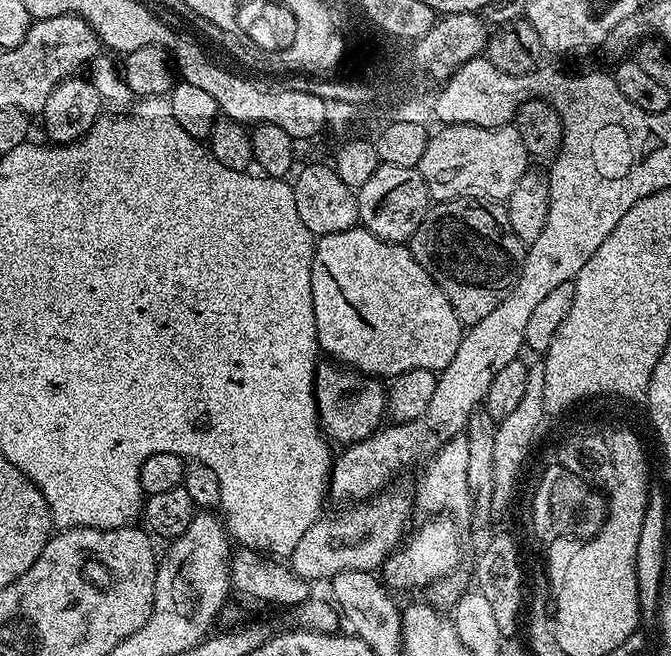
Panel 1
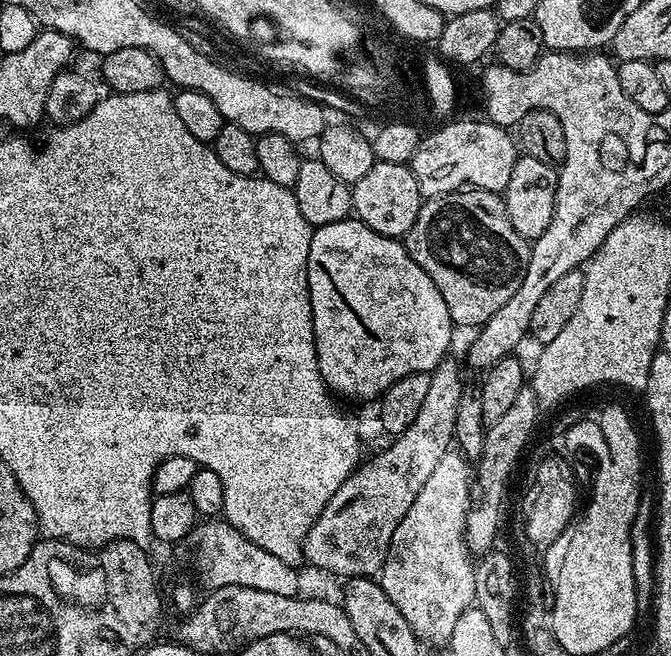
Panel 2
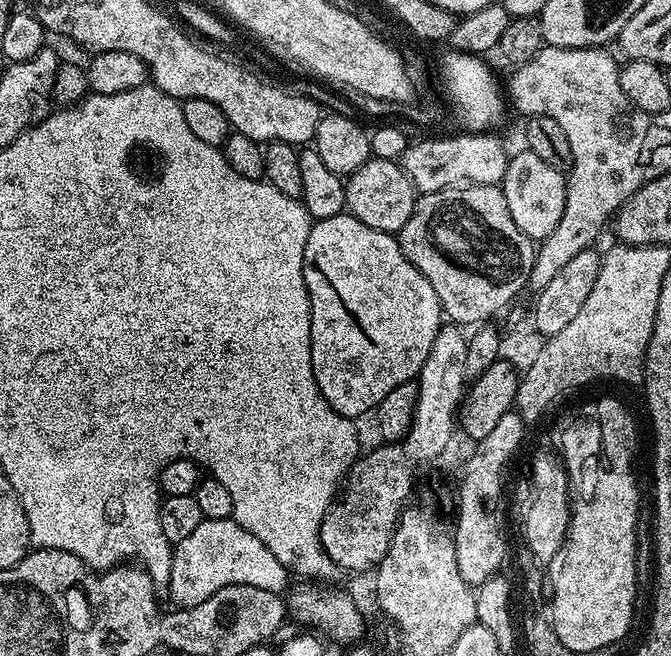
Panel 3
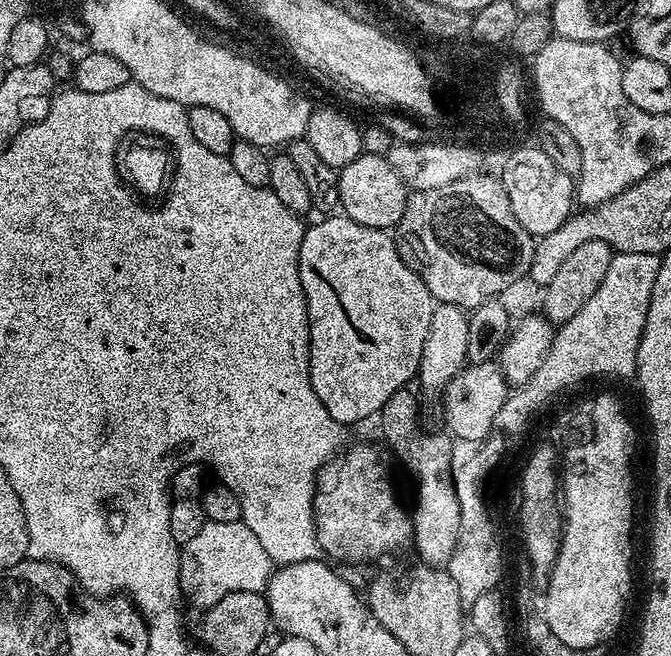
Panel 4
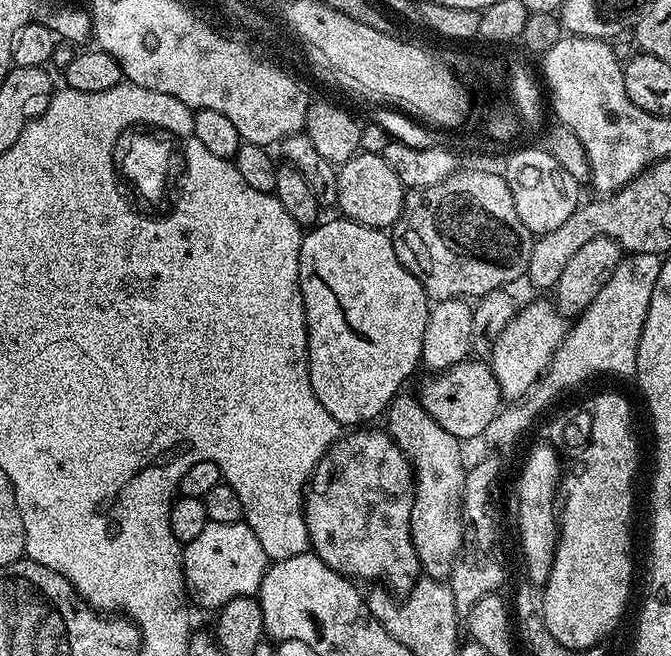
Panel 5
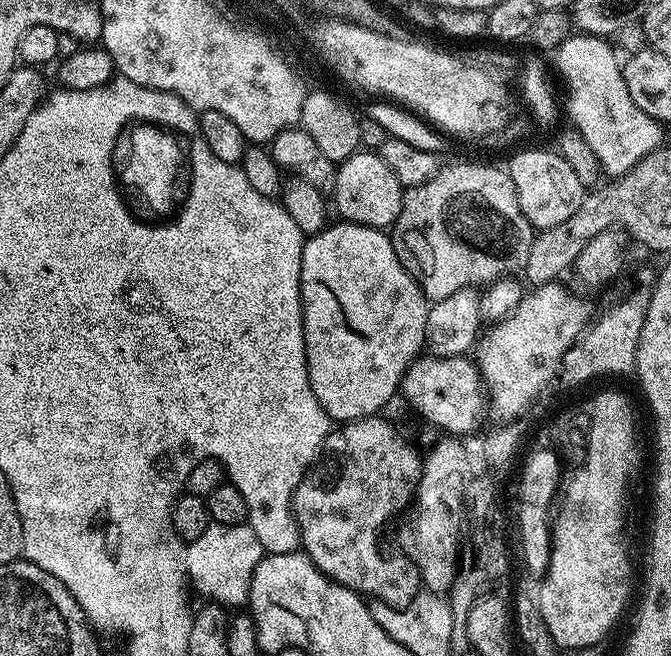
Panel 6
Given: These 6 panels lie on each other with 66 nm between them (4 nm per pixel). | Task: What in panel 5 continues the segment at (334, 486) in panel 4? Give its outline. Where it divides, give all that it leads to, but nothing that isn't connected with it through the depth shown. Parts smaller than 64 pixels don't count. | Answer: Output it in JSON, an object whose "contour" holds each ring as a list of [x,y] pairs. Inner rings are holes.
{"contour":[[[368,426],[363,430],[352,430],[348,437],[337,439],[338,454],[341,465],[356,467],[354,480],[364,499],[364,508],[358,510],[317,510],[316,508],[303,508],[304,521],[308,531],[308,542],[311,551],[315,552],[330,570],[348,577],[353,582],[360,580],[381,580],[383,587],[389,593],[403,598],[411,592],[414,585],[422,579],[420,559],[412,545],[410,535],[410,518],[412,507],[416,501],[416,474],[413,461],[405,456],[396,441],[388,435],[387,431],[380,432],[376,426]]]}

